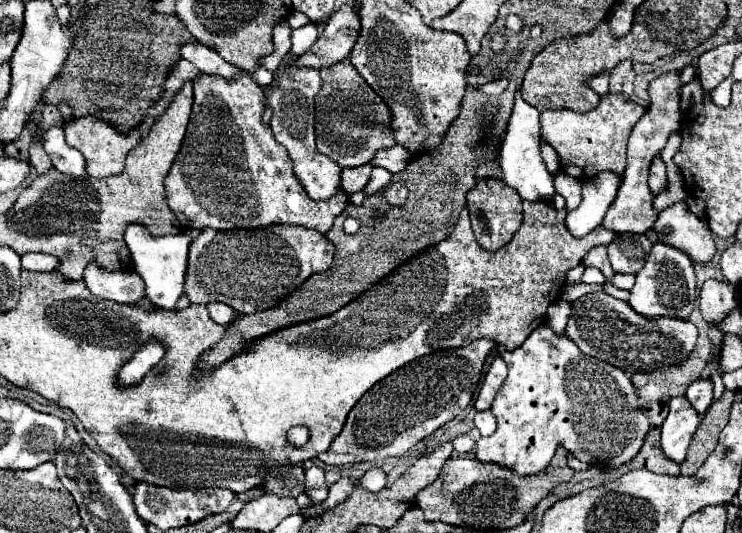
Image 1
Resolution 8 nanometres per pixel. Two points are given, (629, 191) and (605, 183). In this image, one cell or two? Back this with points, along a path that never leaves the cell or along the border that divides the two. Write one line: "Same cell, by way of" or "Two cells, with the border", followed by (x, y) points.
Two cells, with the border (602, 226), (605, 215), (607, 214), (609, 207), (611, 207), (611, 205), (613, 204), (615, 197), (617, 196), (622, 181), (622, 177)

